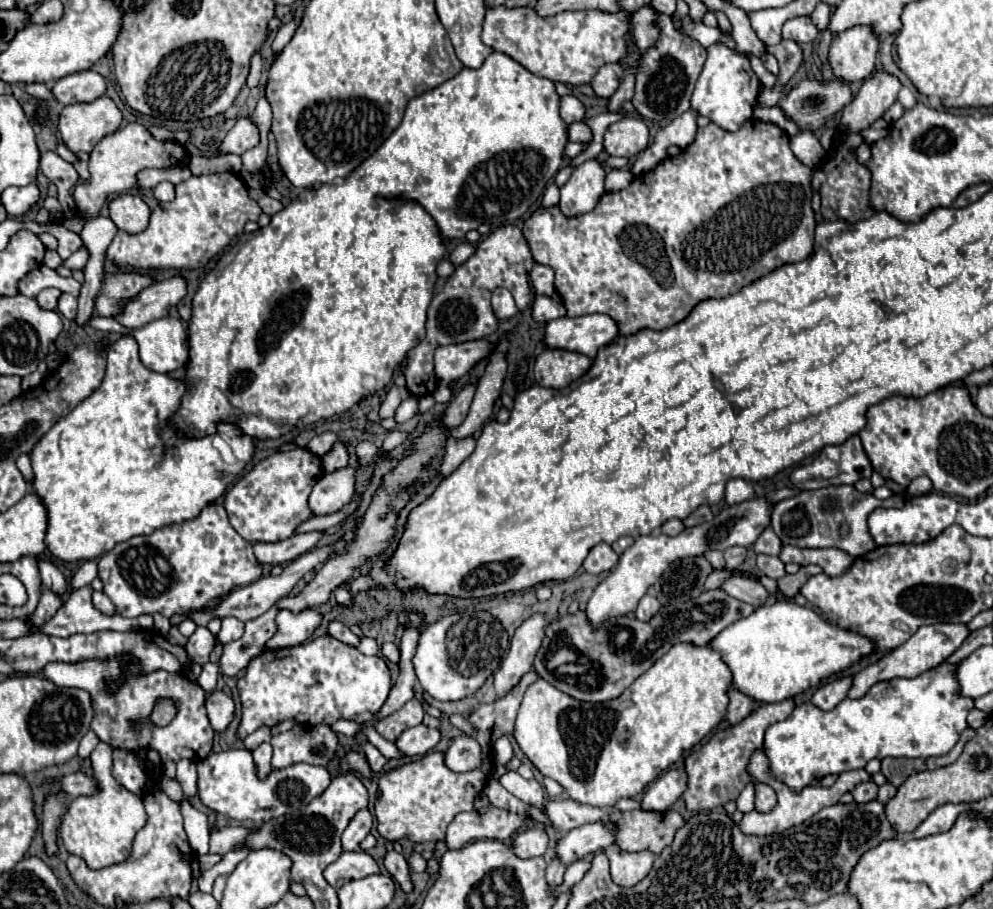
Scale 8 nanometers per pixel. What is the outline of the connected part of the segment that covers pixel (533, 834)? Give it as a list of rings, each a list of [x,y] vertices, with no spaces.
[[[535,827],[533,831],[527,833],[517,833],[513,837],[513,851],[517,851],[517,855],[521,855],[523,859],[527,857],[537,857],[537,855],[547,855],[547,833],[543,827]]]

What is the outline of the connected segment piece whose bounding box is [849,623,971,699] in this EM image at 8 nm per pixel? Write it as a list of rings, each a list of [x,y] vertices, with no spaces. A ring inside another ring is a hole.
[[[937,623],[937,625],[919,627],[909,641],[895,647],[891,653],[881,657],[877,663],[871,663],[869,667],[865,667],[861,673],[855,675],[853,687],[849,689],[849,699],[859,699],[861,695],[865,695],[865,691],[869,691],[869,687],[873,683],[893,679],[893,677],[917,677],[917,675],[937,667],[939,663],[943,663],[949,655],[953,655],[961,647],[961,643],[969,637],[969,633],[971,631],[967,629],[965,623]]]

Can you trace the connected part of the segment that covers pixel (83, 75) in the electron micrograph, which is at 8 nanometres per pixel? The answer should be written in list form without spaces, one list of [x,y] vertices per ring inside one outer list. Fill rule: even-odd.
[[[91,69],[77,71],[55,81],[51,93],[63,105],[97,99],[97,95],[105,95],[105,77]]]

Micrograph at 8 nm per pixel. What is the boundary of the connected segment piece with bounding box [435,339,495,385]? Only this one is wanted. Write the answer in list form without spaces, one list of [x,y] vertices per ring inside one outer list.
[[[487,339],[439,347],[435,351],[435,373],[439,383],[447,385],[449,381],[463,377],[481,359],[487,359],[493,349],[495,343],[489,343]]]

